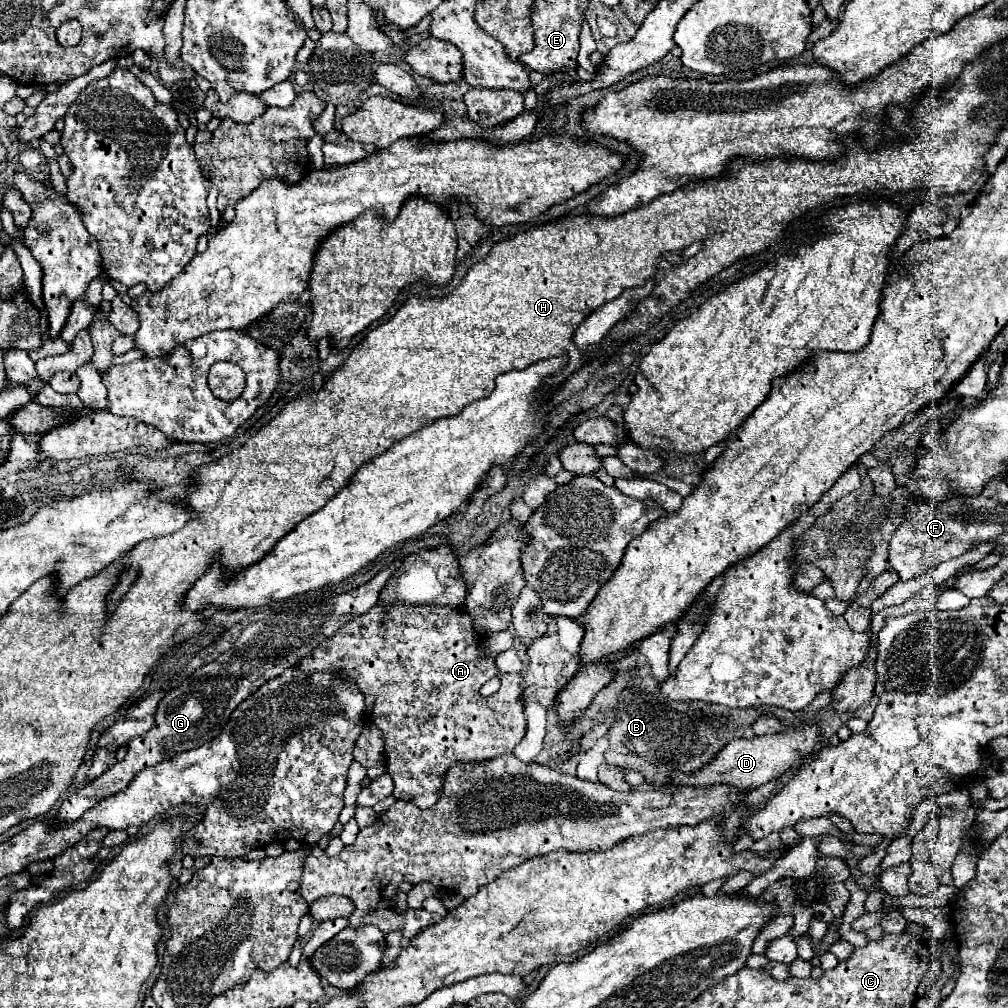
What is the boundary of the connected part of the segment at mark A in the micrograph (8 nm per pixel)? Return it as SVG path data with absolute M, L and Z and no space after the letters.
M376 604L370 612L364 612L364 616L356 616L356 620L350 620L348 624L344 624L344 628L338 628L334 632L334 636L330 636L328 640L320 642L316 650L312 650L308 656L304 656L304 660L300 662L300 670L304 672L330 672L330 670L342 670L346 672L352 680L358 682L360 690L366 696L366 716L370 722L374 722L382 732L384 732L384 744L386 744L386 768L388 774L394 780L394 798L412 802L418 808L432 808L442 792L442 782L444 776L448 772L448 768L456 766L456 762L464 762L464 764L474 764L474 762L484 762L484 760L492 760L496 756L502 754L512 754L512 750L522 742L524 734L526 734L526 720L524 720L524 704L522 704L522 688L520 682L522 678L518 674L502 674L500 676L500 688L496 694L492 696L482 696L480 688L492 678L498 676L498 668L494 664L494 658L480 658L480 642L482 638L478 638L472 632L472 618L464 612L464 608L444 608L444 606L404 606L404 604L396 604L392 608L384 608L382 604Z

